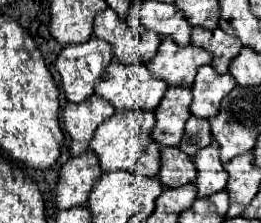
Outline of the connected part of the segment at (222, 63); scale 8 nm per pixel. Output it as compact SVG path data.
M192 29L190 43L212 53L212 57L214 57L212 67L214 67L214 71L218 75L228 73L230 61L242 49L242 43L238 41L238 37L222 33L222 29L212 29L212 31L208 31L208 29Z

